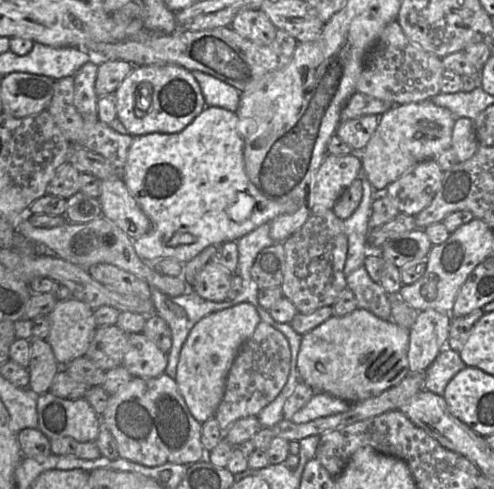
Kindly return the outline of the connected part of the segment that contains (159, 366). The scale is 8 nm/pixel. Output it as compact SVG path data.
M143 332L129 336L122 365L133 377L158 377L165 373L167 363L167 354Z

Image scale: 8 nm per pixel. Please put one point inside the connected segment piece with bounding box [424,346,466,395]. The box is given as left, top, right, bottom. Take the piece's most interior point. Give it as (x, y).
(448, 363)

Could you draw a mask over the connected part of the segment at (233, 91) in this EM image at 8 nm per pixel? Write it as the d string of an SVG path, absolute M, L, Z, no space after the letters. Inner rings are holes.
M198 70L191 73L199 83L206 107L219 107L237 113L241 93L236 88Z

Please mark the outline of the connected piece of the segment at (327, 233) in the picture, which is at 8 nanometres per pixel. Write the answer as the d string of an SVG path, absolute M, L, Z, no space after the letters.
M332 210L324 214L311 215L305 224L283 243L285 263L283 281L280 285L283 297L289 299L301 314L307 314L323 306L332 306L346 289L344 267L348 252L348 239L344 220L338 218Z

